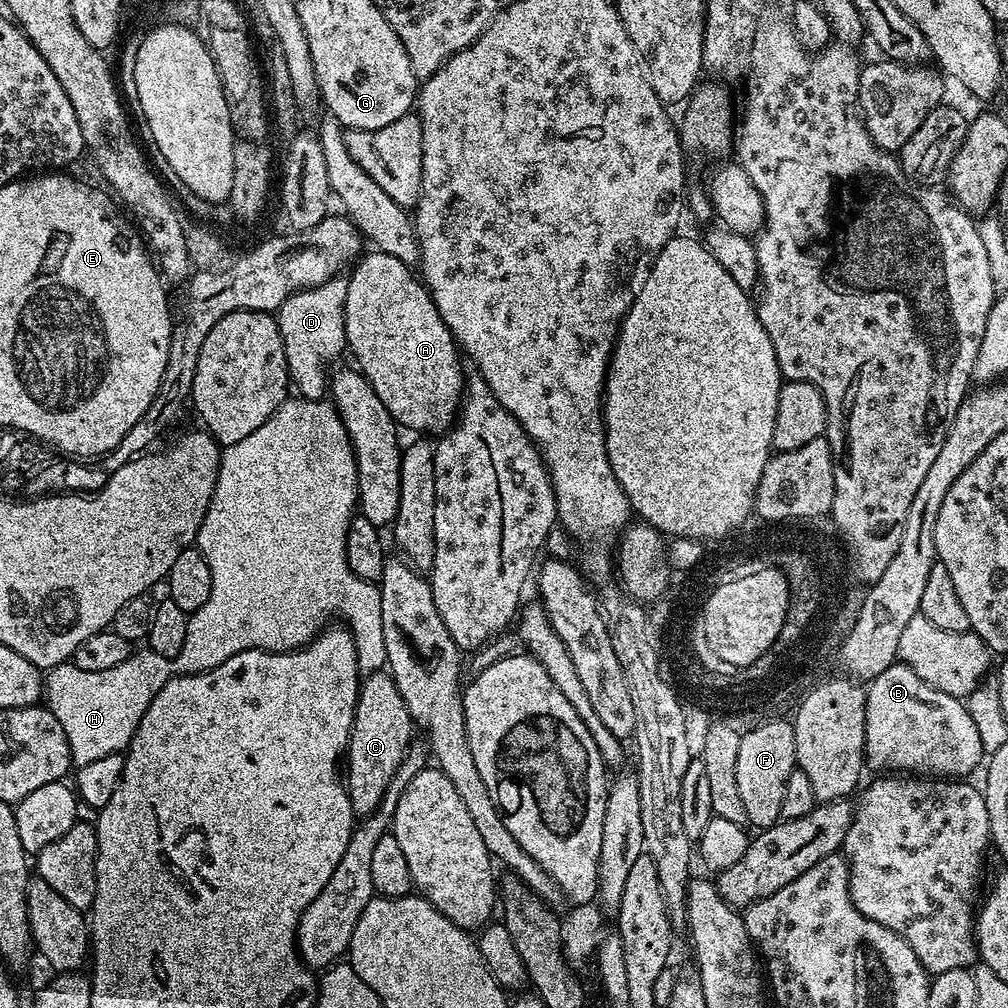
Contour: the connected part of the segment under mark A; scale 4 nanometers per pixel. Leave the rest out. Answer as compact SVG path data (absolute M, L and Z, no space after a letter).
M379 250L369 253L369 256L361 255L355 261L348 276L347 351L356 355L355 363L359 371L364 373L370 386L374 386L374 394L382 398L382 406L390 410L393 420L401 429L413 428L416 434L443 434L456 423L466 391L466 371L464 372L463 366L460 365L461 349L452 337L452 331L446 326L446 322L442 322L442 314L438 314L434 306L431 292L418 279L417 273L390 254Z

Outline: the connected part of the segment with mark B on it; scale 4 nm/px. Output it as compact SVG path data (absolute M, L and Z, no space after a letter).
M903 662L882 670L866 688L864 758L867 767L872 769L880 764L881 771L895 771L896 748L916 748L912 752L913 773L952 780L969 777L966 775L983 763L985 755L967 703L951 691L918 678L909 664Z

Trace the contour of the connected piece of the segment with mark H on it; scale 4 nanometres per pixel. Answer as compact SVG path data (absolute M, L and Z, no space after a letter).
M289 398L283 404L280 404L278 410L274 410L274 414L270 414L270 418L266 418L266 422L262 422L262 426L258 426L258 430L254 430L254 434L246 434L246 438L242 438L242 442L229 444L221 451L214 494L210 498L210 506L206 510L204 521L198 530L194 545L202 554L202 558L206 558L206 566L210 566L210 578L212 579L210 598L206 602L206 606L198 606L198 610L189 615L188 625L186 626L186 642L182 642L180 653L168 659L151 650L143 650L144 652L136 650L126 658L126 662L122 662L110 670L94 670L93 672L78 670L78 666L74 666L71 662L65 662L47 669L43 699L46 701L47 709L62 724L66 741L69 742L69 754L73 765L89 764L95 760L106 758L115 752L123 753L142 722L142 714L146 714L150 702L154 702L154 694L158 694L158 690L162 690L162 686L172 675L189 676L195 672L214 670L214 666L222 666L222 662L226 662L226 658L234 658L234 654L242 654L251 648L261 648L267 652L292 652L296 648L303 648L304 645L310 643L314 637L325 630L329 623L327 620L331 616L341 616L345 620L341 621L352 633L361 673L378 672L387 665L386 642L382 638L380 589L377 585L358 578L346 562L346 534L352 517L358 508L356 499L358 470L356 469L356 456L352 452L352 443L348 437L348 431L342 422L342 418L336 413L335 404L331 402L301 402L299 399L296 399L297 401L295 399Z

